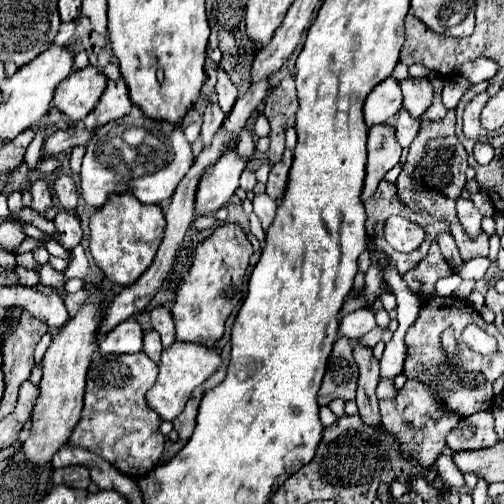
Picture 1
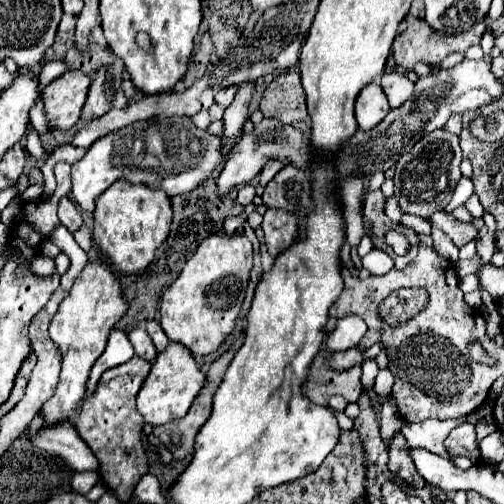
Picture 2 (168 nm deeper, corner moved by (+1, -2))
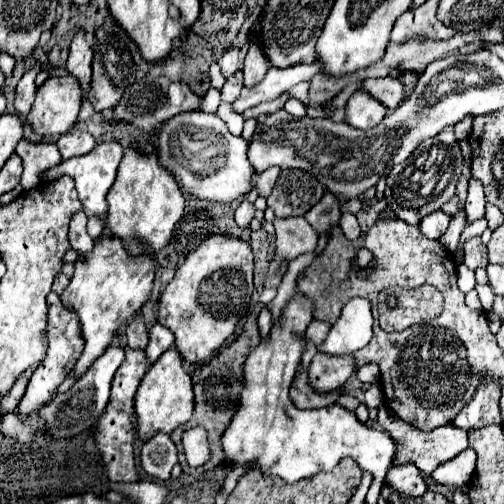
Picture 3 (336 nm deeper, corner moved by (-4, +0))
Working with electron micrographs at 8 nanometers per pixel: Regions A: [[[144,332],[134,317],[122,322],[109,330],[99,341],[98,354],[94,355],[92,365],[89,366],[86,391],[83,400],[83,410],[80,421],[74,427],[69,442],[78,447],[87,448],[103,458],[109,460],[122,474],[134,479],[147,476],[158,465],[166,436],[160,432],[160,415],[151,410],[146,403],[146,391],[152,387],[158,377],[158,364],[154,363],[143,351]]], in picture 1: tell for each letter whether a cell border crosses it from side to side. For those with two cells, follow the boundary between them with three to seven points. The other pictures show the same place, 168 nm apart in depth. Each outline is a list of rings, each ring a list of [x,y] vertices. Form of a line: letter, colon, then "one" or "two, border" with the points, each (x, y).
A: two, border (142, 351), (123, 354), (98, 354)

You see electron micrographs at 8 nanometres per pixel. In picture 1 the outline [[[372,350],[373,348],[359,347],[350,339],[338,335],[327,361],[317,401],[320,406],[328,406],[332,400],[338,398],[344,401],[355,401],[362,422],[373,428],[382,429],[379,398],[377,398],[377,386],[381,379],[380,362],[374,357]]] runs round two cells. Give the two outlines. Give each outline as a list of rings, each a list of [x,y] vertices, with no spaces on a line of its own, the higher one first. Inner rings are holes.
[[[338,335],[326,365],[326,372],[317,395],[318,405],[328,406],[334,399],[355,401],[358,389],[358,368],[353,355],[353,342]]]
[[[353,344],[354,360],[359,371],[355,403],[364,424],[382,429],[377,398],[377,386],[381,379],[380,362],[374,357],[372,350],[373,348]]]

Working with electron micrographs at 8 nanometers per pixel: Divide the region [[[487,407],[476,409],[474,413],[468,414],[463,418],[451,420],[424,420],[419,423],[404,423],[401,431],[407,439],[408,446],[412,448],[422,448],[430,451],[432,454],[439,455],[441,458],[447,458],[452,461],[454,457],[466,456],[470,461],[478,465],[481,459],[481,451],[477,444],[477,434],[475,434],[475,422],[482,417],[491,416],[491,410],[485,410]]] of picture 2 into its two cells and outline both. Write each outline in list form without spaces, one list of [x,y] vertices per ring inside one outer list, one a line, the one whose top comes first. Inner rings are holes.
[[[487,407],[476,409],[474,413],[468,414],[463,418],[451,420],[424,420],[419,423],[404,423],[401,431],[407,439],[408,446],[412,448],[422,448],[430,451],[432,454],[439,455],[441,458],[447,458],[452,461],[451,457],[445,449],[444,442],[448,438],[451,430],[459,426],[463,422],[475,423],[482,417],[491,416],[491,410],[485,410]]]
[[[463,422],[451,430],[444,442],[445,449],[451,457],[466,456],[476,465],[481,462],[481,451],[475,430],[475,423],[472,422]]]

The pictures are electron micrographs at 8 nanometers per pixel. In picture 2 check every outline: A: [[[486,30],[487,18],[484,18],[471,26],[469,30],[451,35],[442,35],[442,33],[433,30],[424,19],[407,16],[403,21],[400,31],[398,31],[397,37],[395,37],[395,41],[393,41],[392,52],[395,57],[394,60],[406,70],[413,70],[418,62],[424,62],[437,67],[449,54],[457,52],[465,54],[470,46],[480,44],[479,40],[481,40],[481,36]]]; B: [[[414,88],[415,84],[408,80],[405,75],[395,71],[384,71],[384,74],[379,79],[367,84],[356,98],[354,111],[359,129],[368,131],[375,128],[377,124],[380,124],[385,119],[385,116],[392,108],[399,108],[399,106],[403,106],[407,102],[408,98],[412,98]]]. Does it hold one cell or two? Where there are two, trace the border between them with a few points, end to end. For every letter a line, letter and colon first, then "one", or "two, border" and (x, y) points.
A: one
B: two, border (379, 79), (379, 84), (391, 108)

